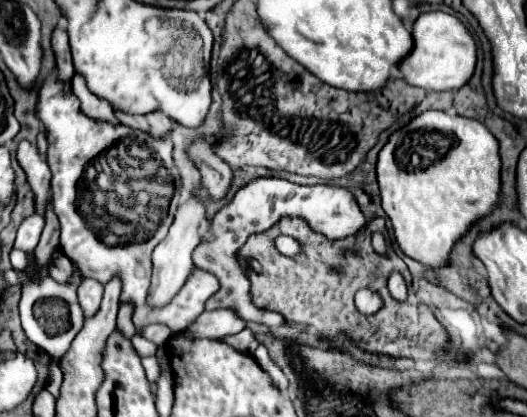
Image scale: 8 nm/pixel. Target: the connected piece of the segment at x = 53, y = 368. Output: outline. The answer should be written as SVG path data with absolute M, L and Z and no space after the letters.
M52 359L52 363L50 363L50 377L48 377L46 389L48 389L54 397L58 397L58 393L60 393L60 383L62 383L62 371L60 371L60 367L58 367L58 361Z

